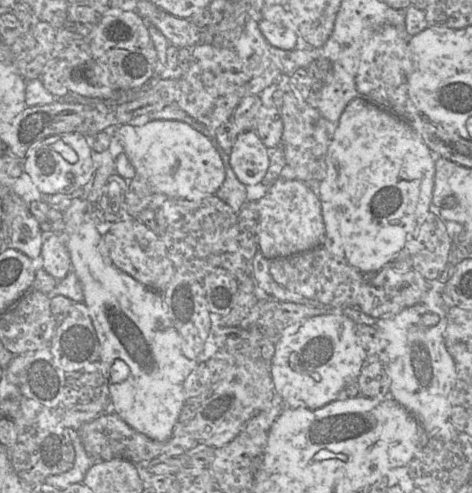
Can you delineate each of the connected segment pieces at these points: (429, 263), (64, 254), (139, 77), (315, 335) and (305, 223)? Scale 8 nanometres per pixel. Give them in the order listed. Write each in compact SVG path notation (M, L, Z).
M429 212L404 248L412 258L413 269L427 281L437 281L449 263L452 240L444 222L437 215Z
M62 232L47 234L42 243L43 268L58 281L72 270L72 263Z
M109 10L93 27L87 42L79 34L63 27L53 27L42 20L37 22L33 35L34 47L20 54L11 54L11 62L24 80L40 78L44 87L56 98L70 92L92 99L109 100L120 92L138 90L154 76L157 52L147 22L135 10Z
M324 314L307 317L296 325L290 325L280 333L275 344L275 352L270 365L270 375L275 392L281 396L285 407L305 406L318 409L338 400L339 394L345 390L350 381L357 380L364 364L366 353L357 336L358 325L343 314Z
M279 177L257 204L258 250L265 258L283 258L307 252L324 242L325 224L319 196L303 181Z

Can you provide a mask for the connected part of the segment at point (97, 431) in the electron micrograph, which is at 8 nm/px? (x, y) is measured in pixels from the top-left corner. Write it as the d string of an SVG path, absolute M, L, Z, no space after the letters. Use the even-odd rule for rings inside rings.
M108 411L84 423L77 431L85 451L97 461L124 459L134 464L147 463L146 469L151 474L176 475L189 467L185 453L199 444L185 431L185 424L177 422L172 436L167 441L160 442L137 432L113 411Z

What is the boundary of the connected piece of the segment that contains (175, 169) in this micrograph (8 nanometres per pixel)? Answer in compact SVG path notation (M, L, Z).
M151 120L136 127L120 125L116 136L133 165L154 193L185 200L216 195L225 180L225 166L215 142L189 124L175 120Z

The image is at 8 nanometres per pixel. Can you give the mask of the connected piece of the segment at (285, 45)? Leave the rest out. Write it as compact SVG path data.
M265 6L258 14L258 25L270 45L283 50L296 48L299 32L296 21L286 6Z

